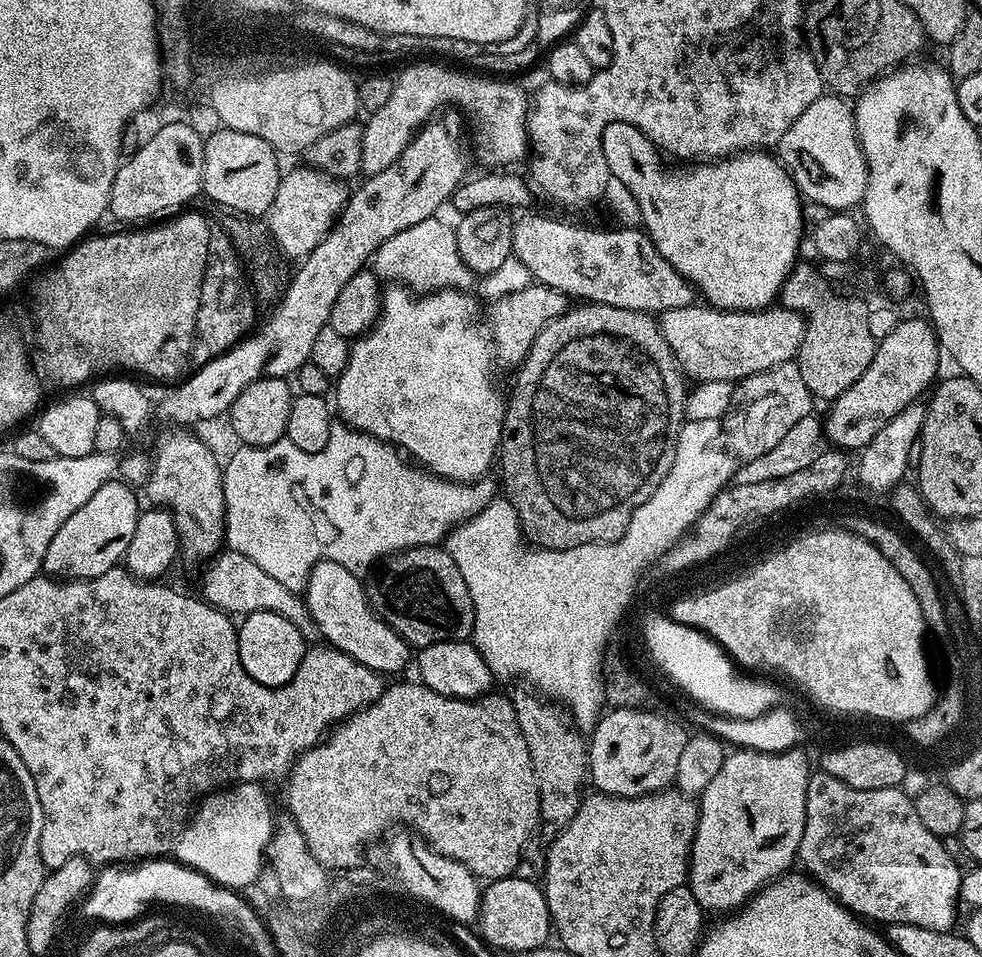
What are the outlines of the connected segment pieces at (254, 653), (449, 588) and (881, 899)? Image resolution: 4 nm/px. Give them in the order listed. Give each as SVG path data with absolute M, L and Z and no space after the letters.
M252 612L243 617L238 624L238 658L250 674L253 684L261 684L267 688L281 688L283 684L289 684L298 670L306 651L306 641L303 634L294 626L294 622L286 622L282 614L273 612Z
M440 546L408 548L389 555L376 580L367 581L368 605L413 649L434 642L468 640L474 626L474 602L462 578L462 570L447 550Z
M822 770L813 771L808 777L806 826L802 830L798 860L808 867L807 875L825 888L841 906L861 918L877 920L872 921L877 925L909 924L947 932L956 920L961 865L946 854L943 839L930 834L930 830L922 826L913 797L907 796L899 786L882 790L854 790L846 786L846 782L838 782L838 778Z

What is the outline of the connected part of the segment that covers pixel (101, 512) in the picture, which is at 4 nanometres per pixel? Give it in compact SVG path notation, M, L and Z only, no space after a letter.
M119 478L107 480L90 497L90 502L86 502L86 506L79 510L74 510L74 514L62 522L58 534L50 538L50 546L46 546L43 571L56 578L89 580L117 567L123 561L142 511L142 505L136 501L135 494L137 493Z

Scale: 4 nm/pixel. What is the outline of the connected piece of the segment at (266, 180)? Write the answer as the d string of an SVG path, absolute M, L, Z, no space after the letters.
M225 127L219 131L207 133L204 141L203 195L229 208L229 213L245 218L263 217L271 210L282 177L276 149L262 142L262 138L254 138L254 134L242 134Z

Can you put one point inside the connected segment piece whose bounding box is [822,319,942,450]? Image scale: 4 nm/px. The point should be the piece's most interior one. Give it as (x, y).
(906, 360)

